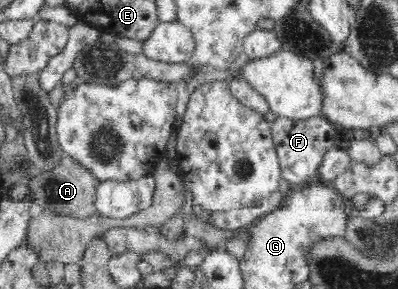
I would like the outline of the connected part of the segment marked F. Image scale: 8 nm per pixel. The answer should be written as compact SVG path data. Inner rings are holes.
M324 116L309 117L303 120L276 117L272 123L272 136L281 166L281 178L293 185L303 185L318 173L324 154L333 150L340 140L341 131Z

